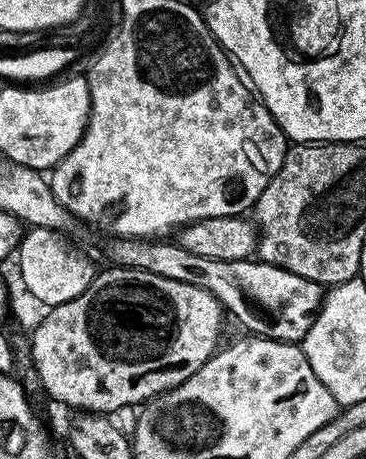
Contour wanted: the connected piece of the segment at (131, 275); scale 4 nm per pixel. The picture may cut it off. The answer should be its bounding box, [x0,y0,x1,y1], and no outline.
[31,267,223,415]

